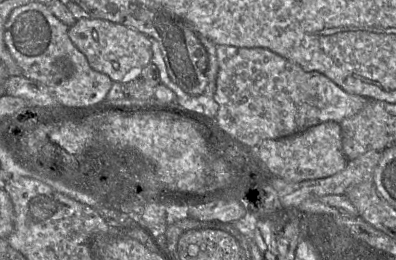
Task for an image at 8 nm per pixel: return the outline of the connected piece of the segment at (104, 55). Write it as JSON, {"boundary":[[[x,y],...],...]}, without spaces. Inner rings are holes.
{"boundary":[[[82,18],[69,27],[72,43],[85,55],[89,65],[113,82],[126,84],[151,63],[153,52],[148,37],[135,29],[104,19]]]}

